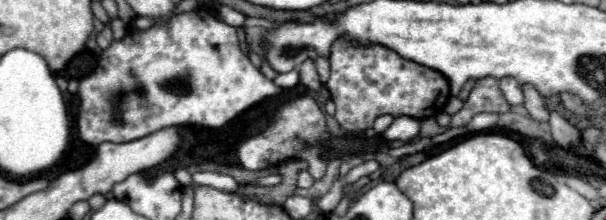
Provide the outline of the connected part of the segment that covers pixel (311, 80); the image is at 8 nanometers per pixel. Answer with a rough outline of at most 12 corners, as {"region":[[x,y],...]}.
{"region":[[304,60],[300,70],[300,82],[308,90],[322,86],[314,60]]}

